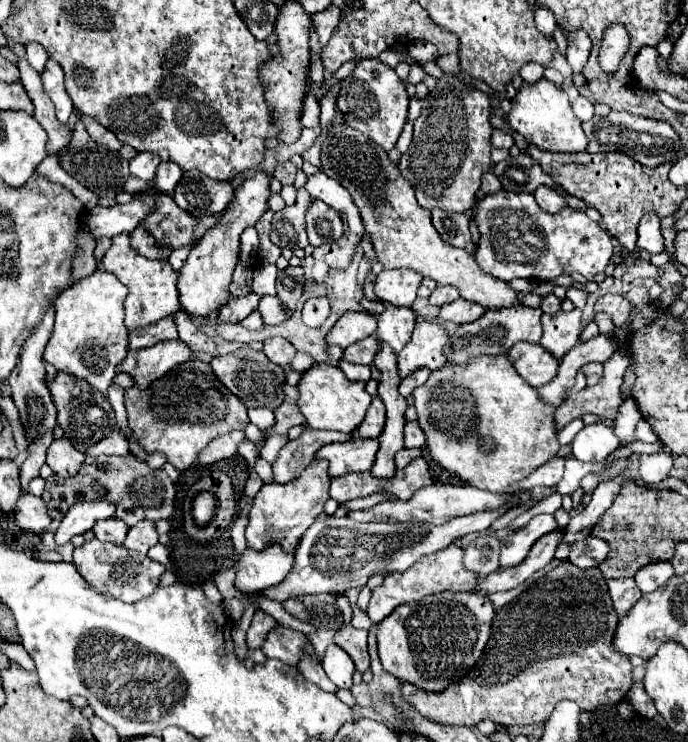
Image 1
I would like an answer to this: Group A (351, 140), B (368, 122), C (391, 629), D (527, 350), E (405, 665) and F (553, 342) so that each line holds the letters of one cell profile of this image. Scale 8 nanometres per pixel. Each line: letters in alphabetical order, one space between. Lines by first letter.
A
B
C E
D
F

